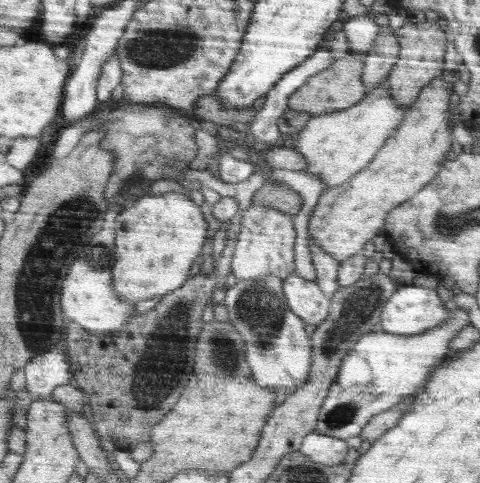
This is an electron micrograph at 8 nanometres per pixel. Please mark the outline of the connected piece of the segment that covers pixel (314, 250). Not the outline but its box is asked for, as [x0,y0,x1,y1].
[309,238,339,298]

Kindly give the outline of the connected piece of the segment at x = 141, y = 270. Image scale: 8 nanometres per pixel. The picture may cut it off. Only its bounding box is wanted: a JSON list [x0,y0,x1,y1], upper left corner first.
[115,192,208,302]

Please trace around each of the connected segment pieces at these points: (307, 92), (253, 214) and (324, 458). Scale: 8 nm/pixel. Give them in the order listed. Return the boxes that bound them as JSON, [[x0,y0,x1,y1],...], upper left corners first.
[[287,53,370,117],[233,201,296,282],[298,430,348,467]]

